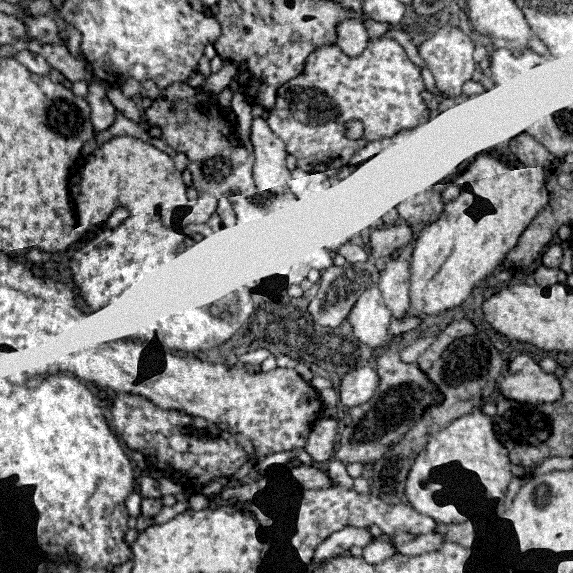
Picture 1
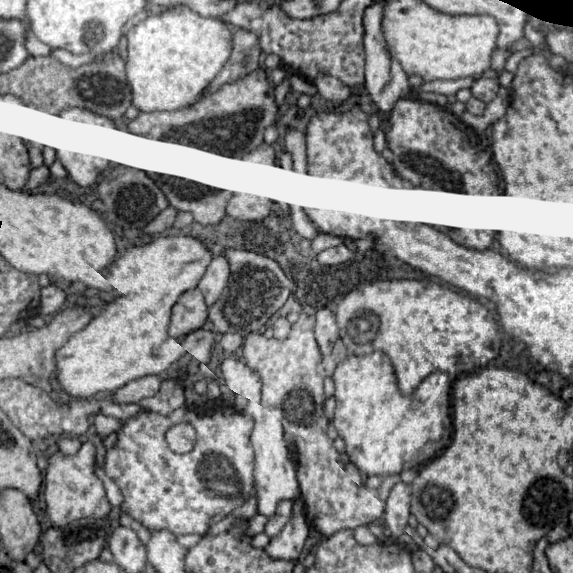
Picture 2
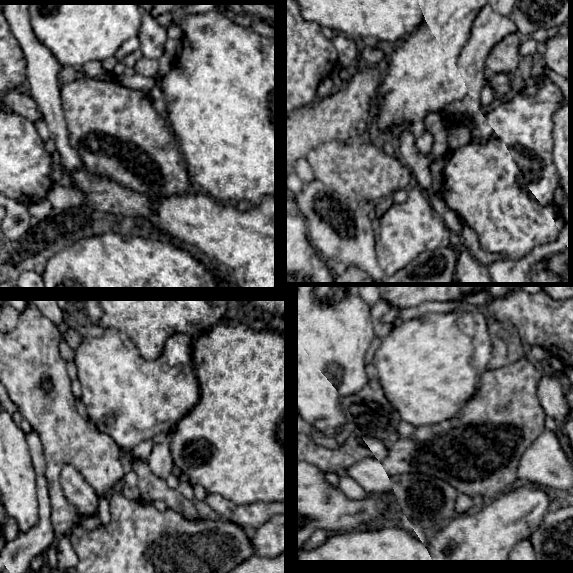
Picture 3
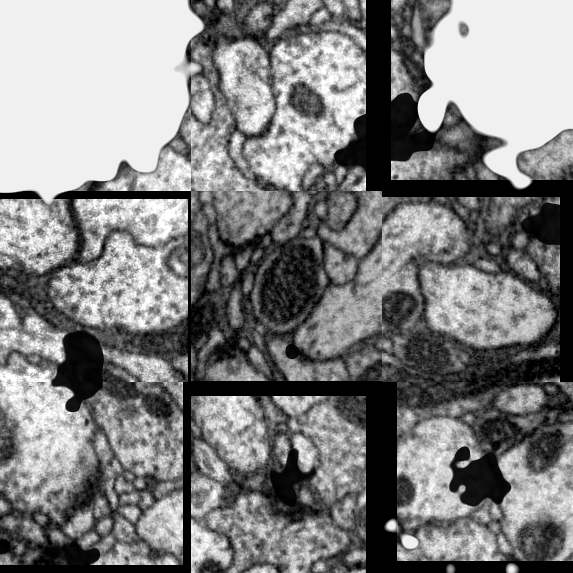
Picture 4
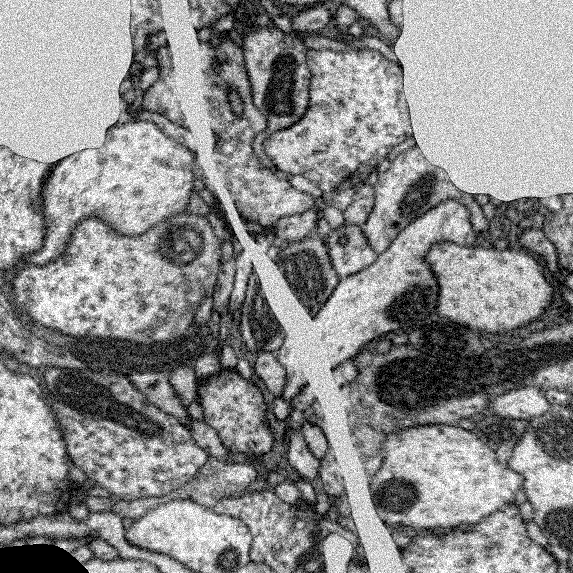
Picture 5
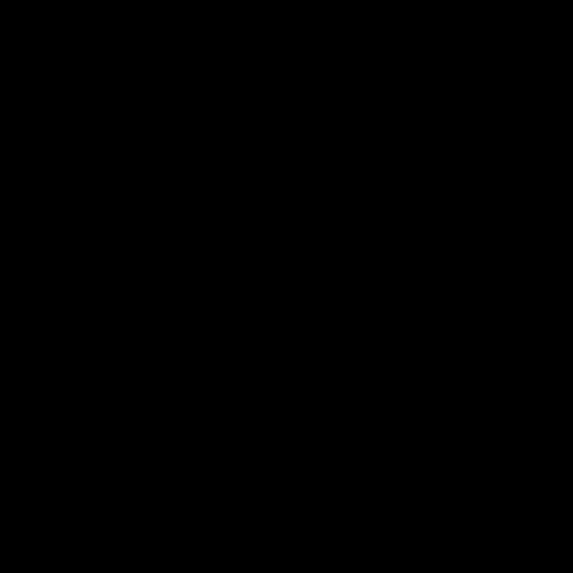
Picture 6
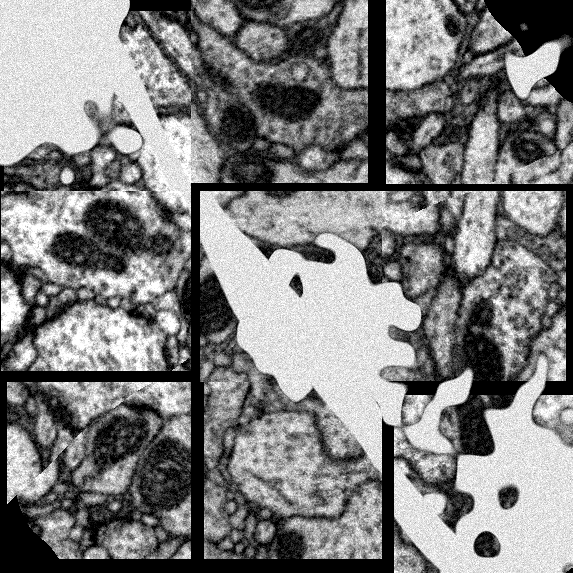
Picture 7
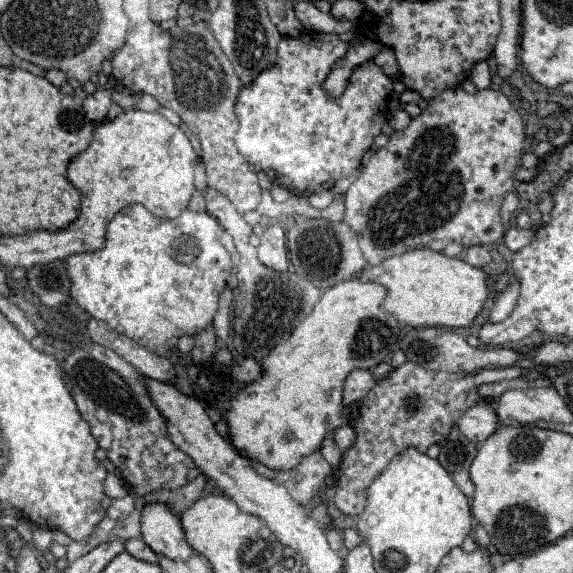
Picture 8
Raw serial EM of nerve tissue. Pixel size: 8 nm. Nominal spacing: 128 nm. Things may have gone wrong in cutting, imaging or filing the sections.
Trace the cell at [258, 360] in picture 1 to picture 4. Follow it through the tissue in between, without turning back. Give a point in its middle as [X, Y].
[234, 309]

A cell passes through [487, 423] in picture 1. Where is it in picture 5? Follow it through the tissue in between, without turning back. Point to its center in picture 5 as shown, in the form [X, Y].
[445, 482]

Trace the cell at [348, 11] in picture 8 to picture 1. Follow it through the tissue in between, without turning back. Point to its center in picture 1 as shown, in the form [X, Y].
[380, 7]

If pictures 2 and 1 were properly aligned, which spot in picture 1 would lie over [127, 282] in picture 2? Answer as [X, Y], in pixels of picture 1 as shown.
[457, 283]

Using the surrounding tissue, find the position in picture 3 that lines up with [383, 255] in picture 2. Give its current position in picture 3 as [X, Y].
[71, 211]

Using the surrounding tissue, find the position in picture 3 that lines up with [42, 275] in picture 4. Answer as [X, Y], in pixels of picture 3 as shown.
[232, 322]

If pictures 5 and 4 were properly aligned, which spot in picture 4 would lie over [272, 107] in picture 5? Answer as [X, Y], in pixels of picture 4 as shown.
[238, 101]

